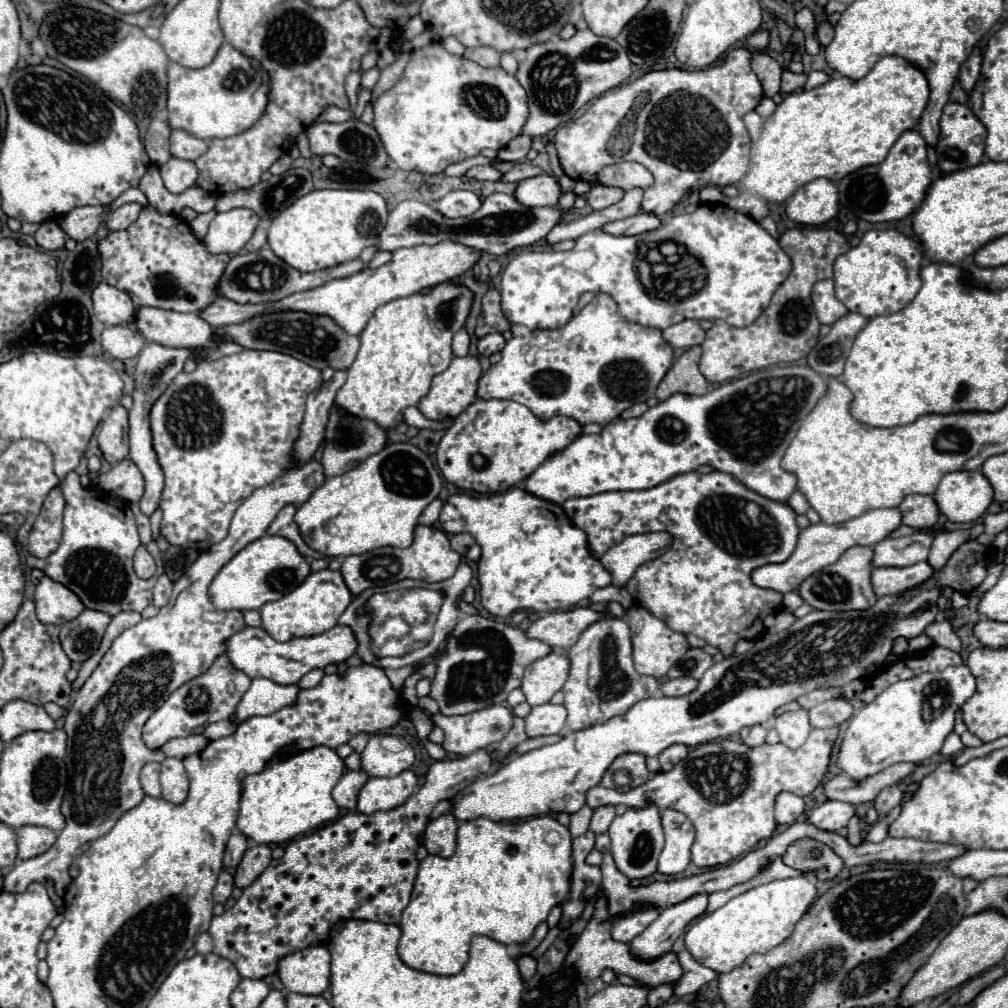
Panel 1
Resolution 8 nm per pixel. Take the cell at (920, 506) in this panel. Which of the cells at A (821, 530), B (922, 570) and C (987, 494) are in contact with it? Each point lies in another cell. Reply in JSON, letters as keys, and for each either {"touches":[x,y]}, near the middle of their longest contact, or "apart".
{"A":{"touches":[901,515]},"B":"apart","C":{"touches":[937,504]}}

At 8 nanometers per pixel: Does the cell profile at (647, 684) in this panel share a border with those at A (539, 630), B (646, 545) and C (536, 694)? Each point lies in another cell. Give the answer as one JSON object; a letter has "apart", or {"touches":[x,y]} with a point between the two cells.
{"A":{"touches":[589,625]},"B":"apart","C":{"touches":[568,669]}}

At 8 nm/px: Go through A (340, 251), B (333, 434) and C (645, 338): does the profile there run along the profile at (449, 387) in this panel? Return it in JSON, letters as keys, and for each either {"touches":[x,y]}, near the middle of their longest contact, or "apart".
{"A":"apart","B":"apart","C":{"touches":[477,386]}}

